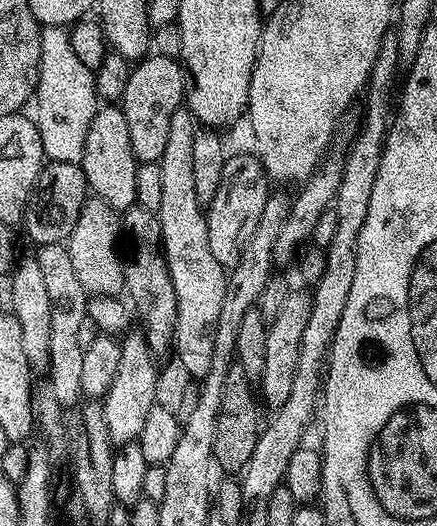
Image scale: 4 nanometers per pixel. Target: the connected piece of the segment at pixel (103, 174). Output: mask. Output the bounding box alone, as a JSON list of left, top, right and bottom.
[80,104,140,211]

